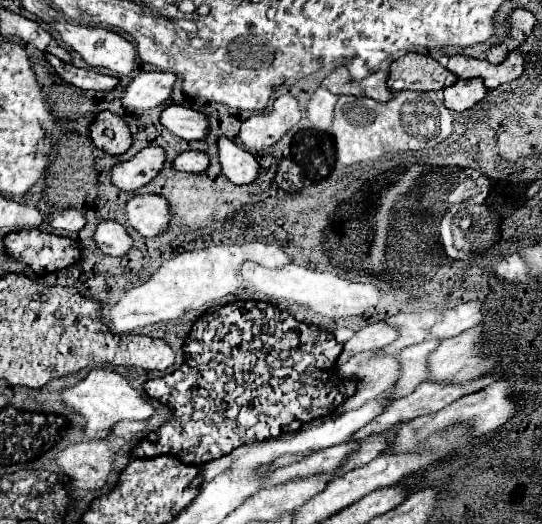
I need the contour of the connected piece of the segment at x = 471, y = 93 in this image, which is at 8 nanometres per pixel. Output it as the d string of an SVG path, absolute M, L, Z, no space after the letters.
M459 79L455 85L445 89L445 107L451 111L467 111L487 95L481 79Z

